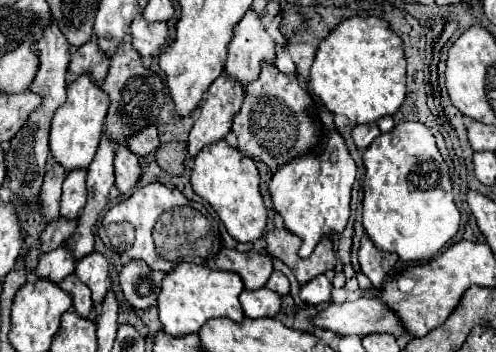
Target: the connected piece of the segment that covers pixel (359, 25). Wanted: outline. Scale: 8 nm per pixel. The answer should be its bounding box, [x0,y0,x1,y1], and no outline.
[310,17,406,149]

